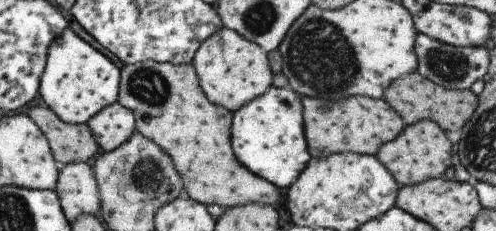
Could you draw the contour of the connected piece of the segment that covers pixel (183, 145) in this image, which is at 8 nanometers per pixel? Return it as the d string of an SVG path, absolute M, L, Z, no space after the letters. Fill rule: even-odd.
M144 60L138 63L124 64L120 70L117 102L129 109L135 118L135 132L152 140L173 162L177 168L181 182L182 192L191 200L199 204L218 204L223 208L257 203L264 205L277 204L279 189L270 182L263 180L249 172L239 164L230 145L230 132L232 112L222 106L207 100L204 92L199 88L197 75L193 65L171 63L155 63Z

